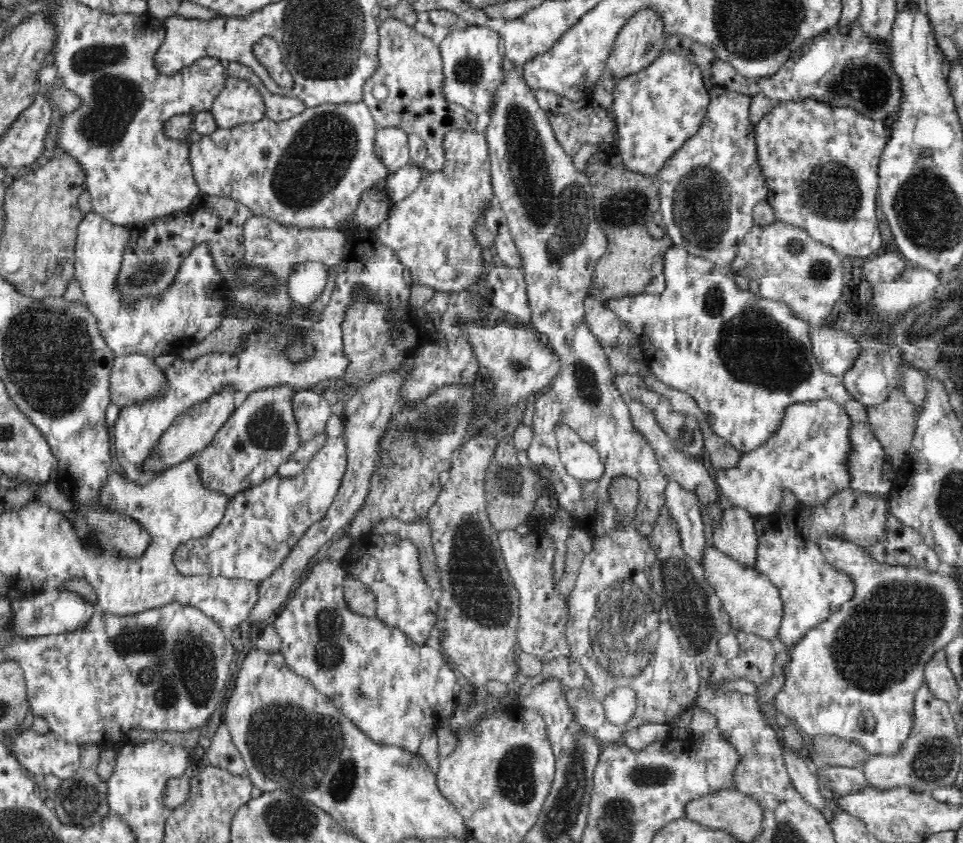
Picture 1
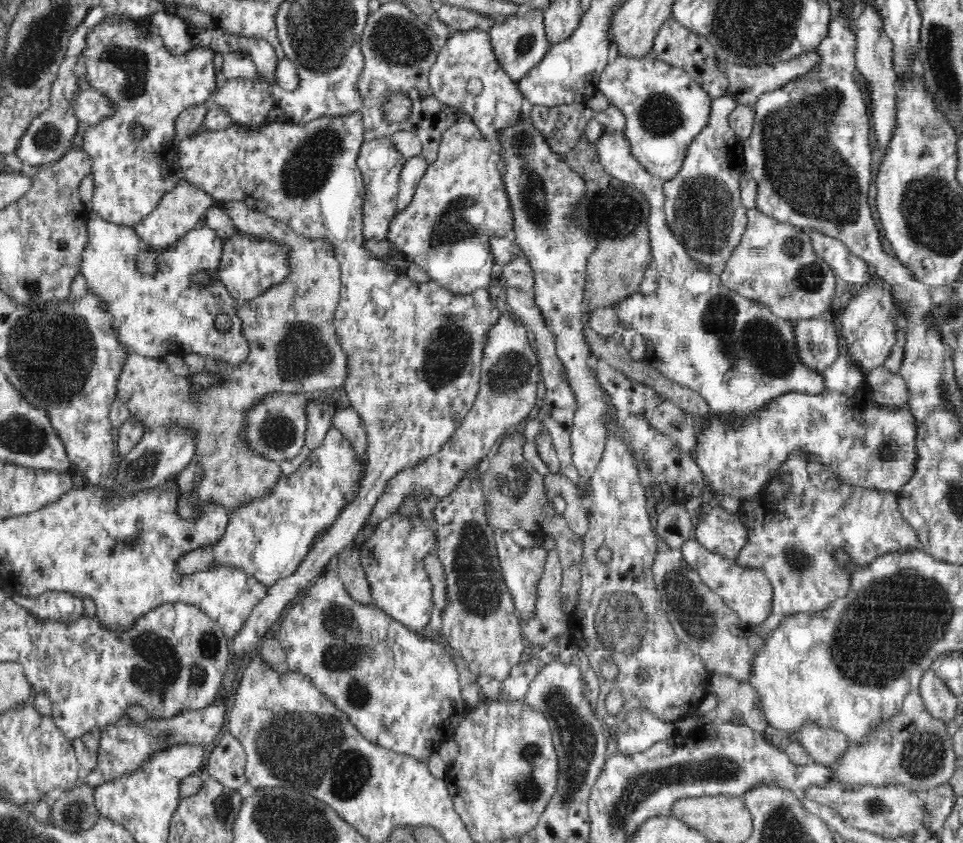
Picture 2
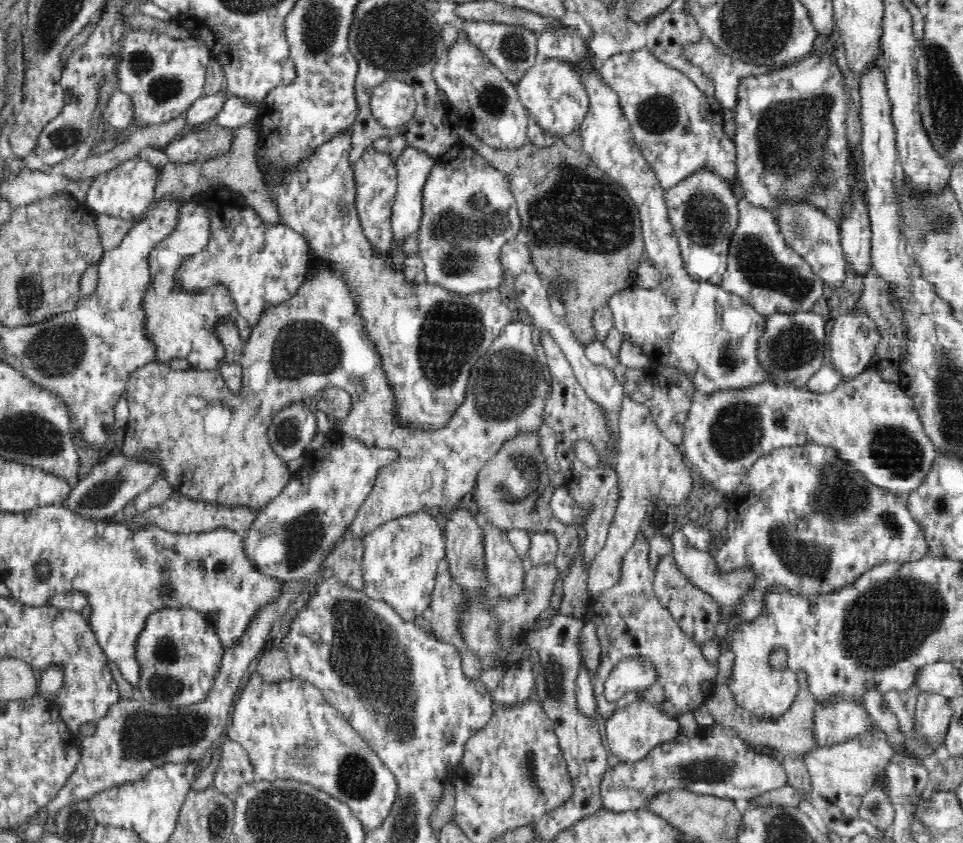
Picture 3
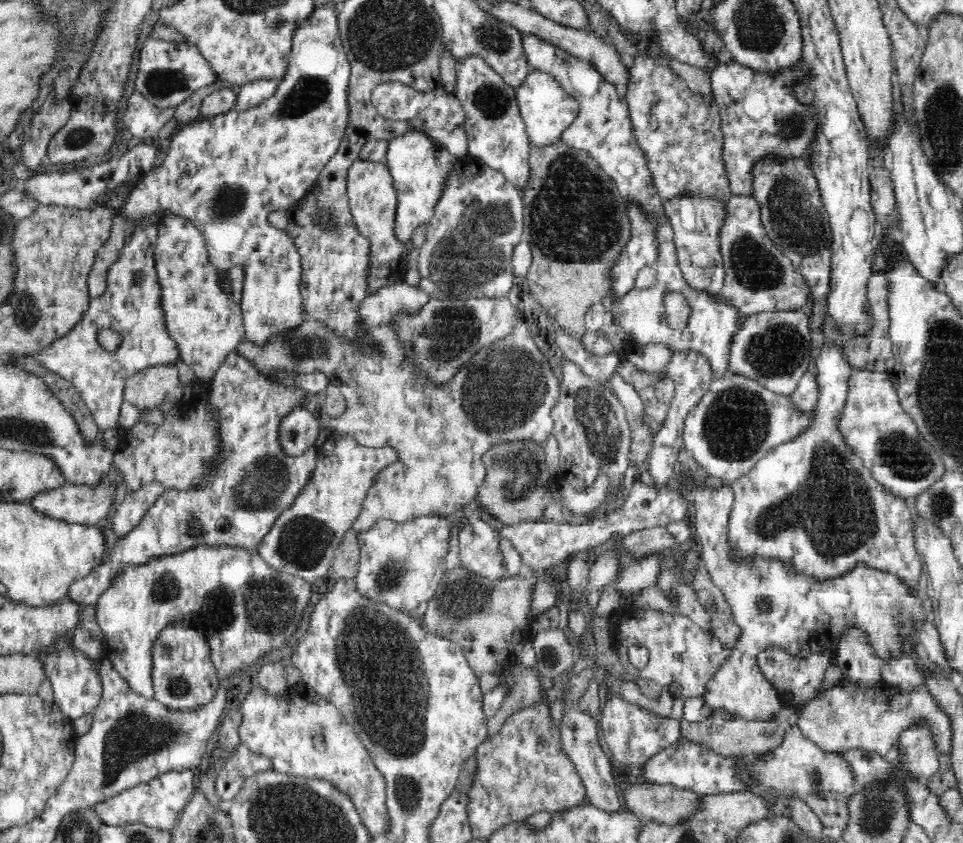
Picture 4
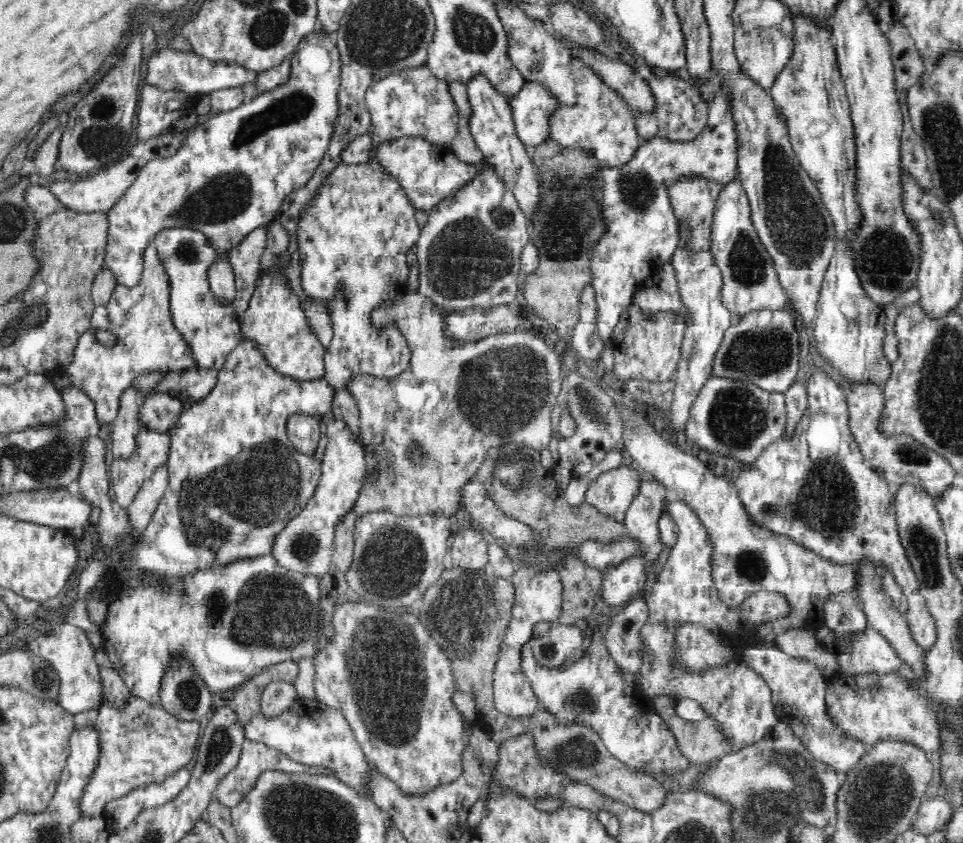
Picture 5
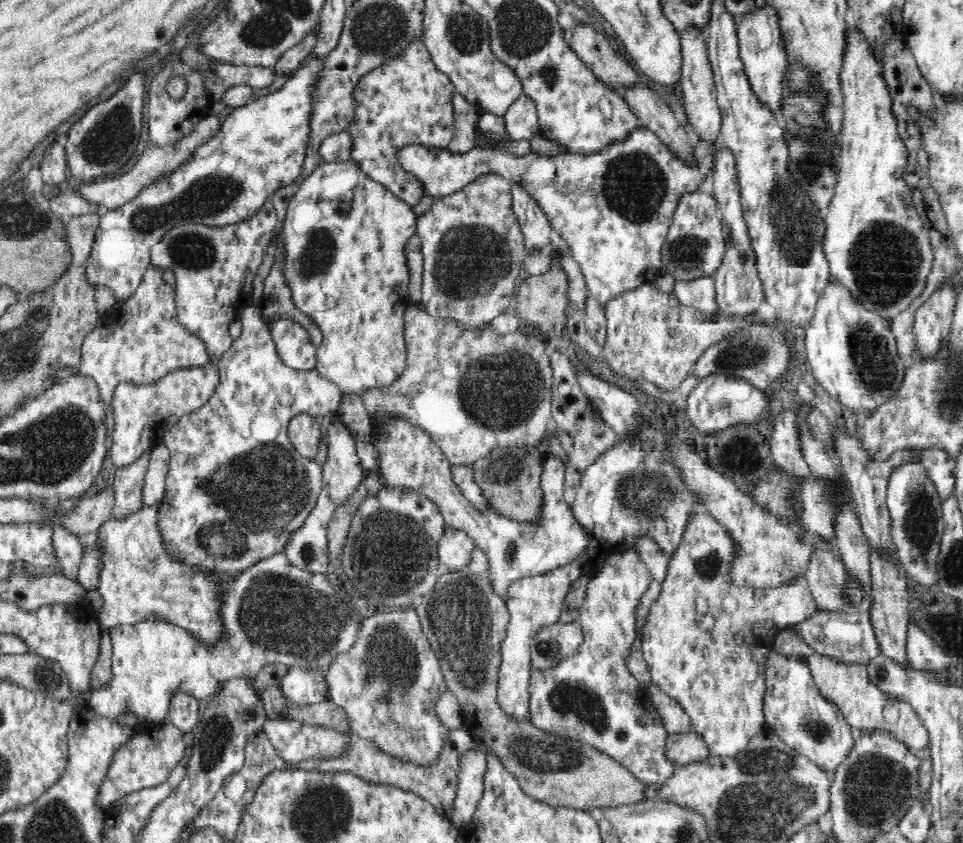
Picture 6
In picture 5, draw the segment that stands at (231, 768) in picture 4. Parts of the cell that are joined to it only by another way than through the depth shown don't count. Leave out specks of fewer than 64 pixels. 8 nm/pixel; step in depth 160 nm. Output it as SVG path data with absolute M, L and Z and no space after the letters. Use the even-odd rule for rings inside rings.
M245 740L241 748L238 764L229 774L226 774L225 778L222 778L214 794L225 808L237 806L242 801L242 795L246 794L246 790L254 788L256 780L265 771L284 773L316 772L332 776L330 771L313 771L310 767L291 762L283 753L260 742Z

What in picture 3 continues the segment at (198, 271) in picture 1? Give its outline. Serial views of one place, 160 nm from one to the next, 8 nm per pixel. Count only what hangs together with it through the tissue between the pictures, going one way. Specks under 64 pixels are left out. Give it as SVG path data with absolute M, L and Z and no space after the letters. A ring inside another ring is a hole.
M188 201L182 208L178 228L168 238L159 242L147 255L150 284L142 294L143 333L154 345L154 361L168 363L178 357L187 359L190 368L216 370L226 363L224 345L215 331L221 317L228 316L237 326L242 342L248 342L250 324L241 317L236 305L224 287L206 290L197 296L190 296L176 285L175 272L186 258L199 257L206 250L210 239L210 217L208 209L200 202Z

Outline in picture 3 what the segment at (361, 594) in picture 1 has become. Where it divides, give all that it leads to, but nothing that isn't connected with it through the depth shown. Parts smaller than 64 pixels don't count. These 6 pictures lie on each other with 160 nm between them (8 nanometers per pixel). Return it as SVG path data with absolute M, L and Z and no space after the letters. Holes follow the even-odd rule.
M352 536L342 540L342 544L326 560L333 568L334 577L354 591L363 591L362 558L363 542L361 538Z

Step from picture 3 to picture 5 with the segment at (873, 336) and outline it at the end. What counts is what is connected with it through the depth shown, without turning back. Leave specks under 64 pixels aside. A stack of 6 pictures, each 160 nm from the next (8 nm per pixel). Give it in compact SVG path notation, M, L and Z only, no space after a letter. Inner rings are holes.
M818 366L807 379L806 390L808 408L796 424L792 436L783 436L771 442L749 469L734 471L734 476L730 476L747 519L758 528L788 537L795 545L830 564L856 566L860 562L867 562L878 571L883 569L890 572L907 596L908 616L905 618L912 627L912 635L924 649L929 650L936 638L935 622L898 533L895 489L868 464L852 437L847 409L848 388L846 384L834 380L826 368Z

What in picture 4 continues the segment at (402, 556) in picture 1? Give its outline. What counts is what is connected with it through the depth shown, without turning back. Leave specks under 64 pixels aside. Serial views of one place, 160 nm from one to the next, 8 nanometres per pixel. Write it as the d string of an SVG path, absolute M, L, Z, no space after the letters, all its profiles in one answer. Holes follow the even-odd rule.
M422 515L406 522L390 519L376 522L370 530L357 533L360 545L359 570L353 585L362 596L373 601L388 604L400 612L416 610L420 604L430 602L442 577L447 572L445 556L448 554L451 522L445 517Z

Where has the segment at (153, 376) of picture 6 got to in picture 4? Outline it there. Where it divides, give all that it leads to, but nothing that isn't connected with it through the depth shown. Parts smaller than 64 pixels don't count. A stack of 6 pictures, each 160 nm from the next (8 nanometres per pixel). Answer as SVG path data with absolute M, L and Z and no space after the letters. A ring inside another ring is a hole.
M155 224L131 234L108 267L103 294L91 299L82 318L66 334L51 340L31 356L42 364L42 368L58 374L74 386L76 394L90 410L99 433L116 427L128 378L139 370L156 365L175 365L179 360L178 349L167 333L159 305L161 291L153 257L157 240L158 225ZM106 328L116 330L122 337L120 346L112 352L102 348L98 340L98 334Z

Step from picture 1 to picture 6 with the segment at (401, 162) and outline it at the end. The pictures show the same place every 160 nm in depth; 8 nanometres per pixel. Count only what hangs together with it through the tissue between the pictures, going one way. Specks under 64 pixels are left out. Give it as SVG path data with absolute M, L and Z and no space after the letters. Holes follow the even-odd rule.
M354 160L341 163L322 163L314 172L302 182L300 190L294 194L286 210L284 220L284 239L286 239L286 262L284 262L284 275L292 290L296 307L308 314L316 325L323 331L324 340L318 346L316 370L324 378L333 382L345 393L358 393L361 395L367 388L390 386L407 368L407 346L405 341L404 311L410 303L411 292L409 283L408 254L405 248L416 235L418 215L409 202L394 194L381 182L376 182L367 175Z

